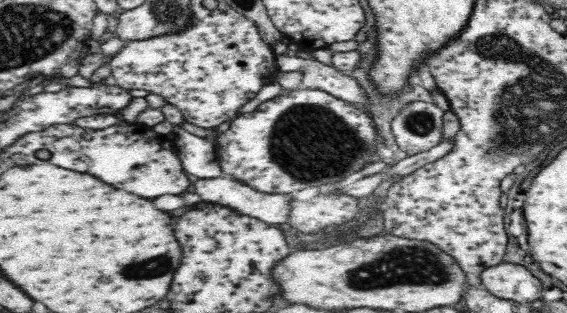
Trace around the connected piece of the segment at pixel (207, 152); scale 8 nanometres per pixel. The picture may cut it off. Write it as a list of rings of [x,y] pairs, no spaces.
[[[166,104],[161,109],[166,120],[173,124],[172,132],[176,148],[176,155],[180,157],[182,169],[186,174],[198,179],[211,179],[224,176],[216,160],[215,140],[208,142],[187,130],[184,130],[184,117],[174,105]]]

